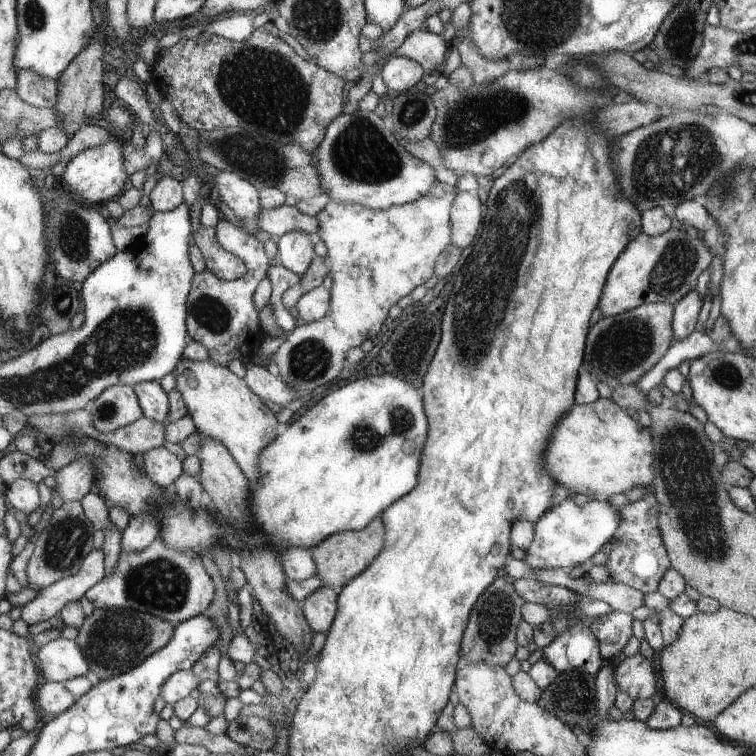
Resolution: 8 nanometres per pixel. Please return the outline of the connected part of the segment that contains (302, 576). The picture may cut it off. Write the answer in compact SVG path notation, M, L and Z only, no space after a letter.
M290 546L288 550L279 552L282 558L282 568L287 578L294 581L308 580L316 574L313 548Z

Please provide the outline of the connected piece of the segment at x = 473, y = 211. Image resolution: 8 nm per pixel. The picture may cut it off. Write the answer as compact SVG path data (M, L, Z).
M459 190L451 210L451 244L460 250L470 246L479 234L482 219L482 202L477 193Z

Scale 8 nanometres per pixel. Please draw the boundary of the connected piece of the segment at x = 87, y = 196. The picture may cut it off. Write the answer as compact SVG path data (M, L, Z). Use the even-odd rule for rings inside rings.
M111 140L104 146L91 148L78 154L66 165L62 180L68 192L76 194L76 198L84 200L87 205L104 205L120 194L128 180L127 170L124 170L124 147L122 142Z

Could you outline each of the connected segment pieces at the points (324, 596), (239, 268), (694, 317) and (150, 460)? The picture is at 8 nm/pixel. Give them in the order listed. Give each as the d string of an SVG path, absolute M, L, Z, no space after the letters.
M329 587L319 588L304 599L301 611L313 634L326 634L336 618L338 594Z
M200 225L196 230L196 246L206 260L206 270L211 270L212 274L219 275L224 281L236 280L245 273L242 260L231 251L224 250L212 227Z
M691 290L690 293L673 304L676 341L690 336L695 331L702 305L703 300L699 298L697 290Z
M164 446L147 451L142 458L144 471L164 488L172 488L184 472L182 460Z

